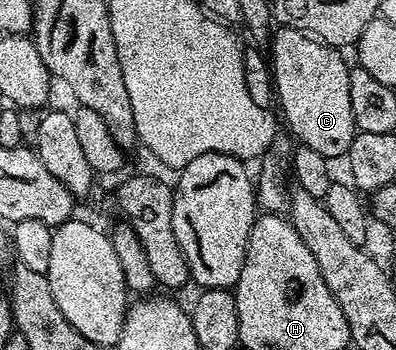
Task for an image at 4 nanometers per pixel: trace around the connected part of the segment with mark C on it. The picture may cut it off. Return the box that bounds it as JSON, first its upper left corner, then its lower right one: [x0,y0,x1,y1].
[269,26,357,160]

